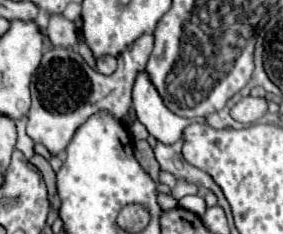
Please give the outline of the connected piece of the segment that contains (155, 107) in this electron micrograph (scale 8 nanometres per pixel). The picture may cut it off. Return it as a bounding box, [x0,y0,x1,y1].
[134,71,190,145]

